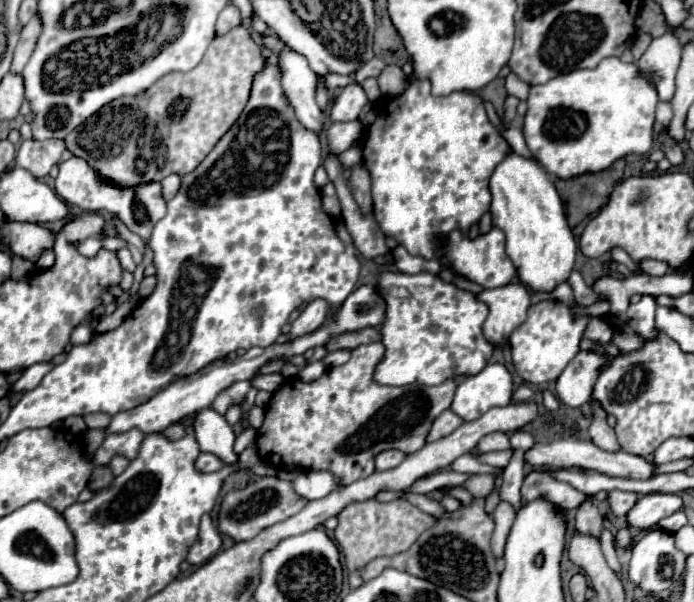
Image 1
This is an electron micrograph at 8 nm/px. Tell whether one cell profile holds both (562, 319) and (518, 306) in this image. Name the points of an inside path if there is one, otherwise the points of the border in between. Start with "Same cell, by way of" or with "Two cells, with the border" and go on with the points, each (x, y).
Two cells, with the border (507, 342), (510, 334), (526, 319), (531, 305)

